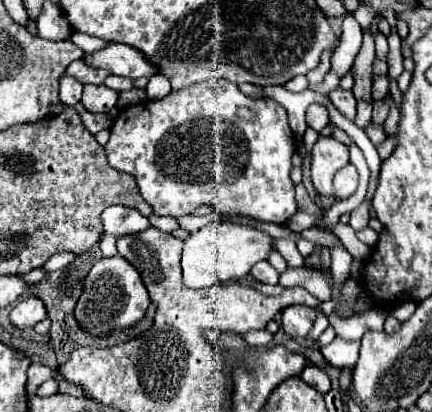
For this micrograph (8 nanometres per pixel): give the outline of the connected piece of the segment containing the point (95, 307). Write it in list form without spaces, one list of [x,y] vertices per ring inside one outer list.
[[[114,256],[102,258],[92,266],[90,274],[84,280],[84,292],[76,304],[74,314],[84,330],[88,330],[94,336],[106,336],[114,330],[128,328],[138,320],[142,320],[148,306],[150,296],[146,292],[146,286],[142,284],[138,270],[132,264],[128,264],[128,260]]]

